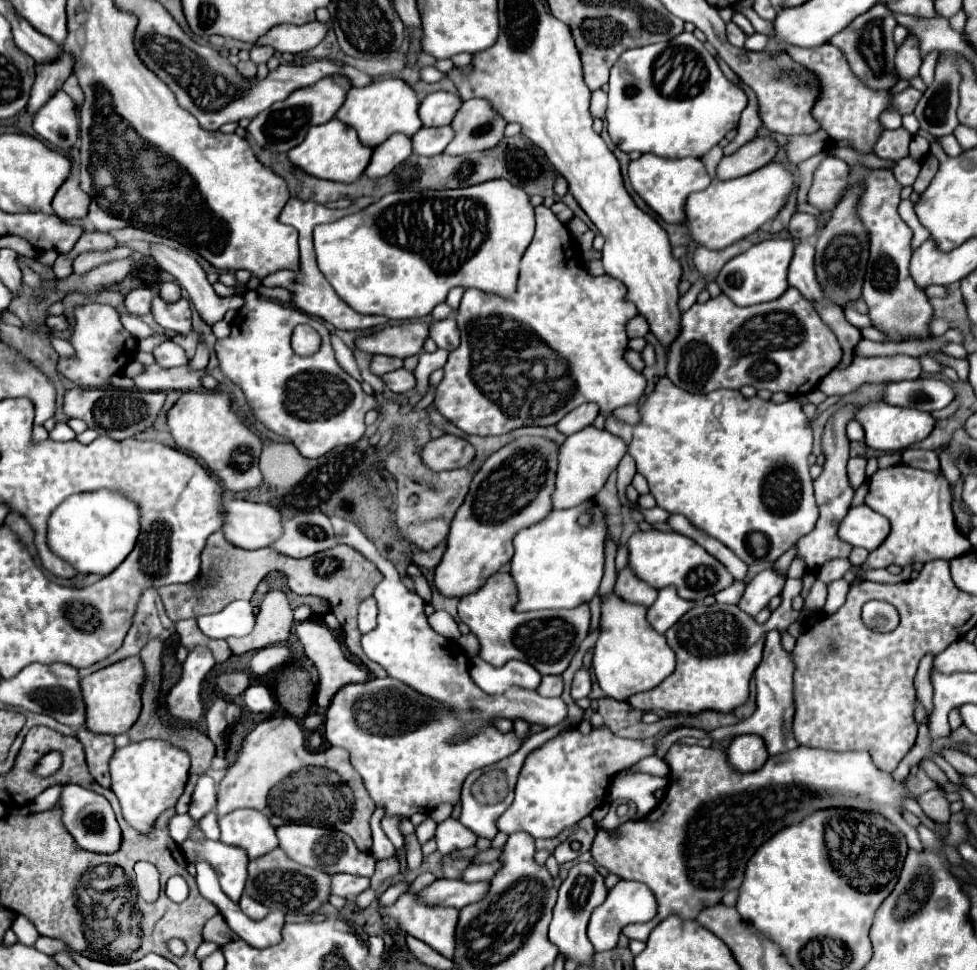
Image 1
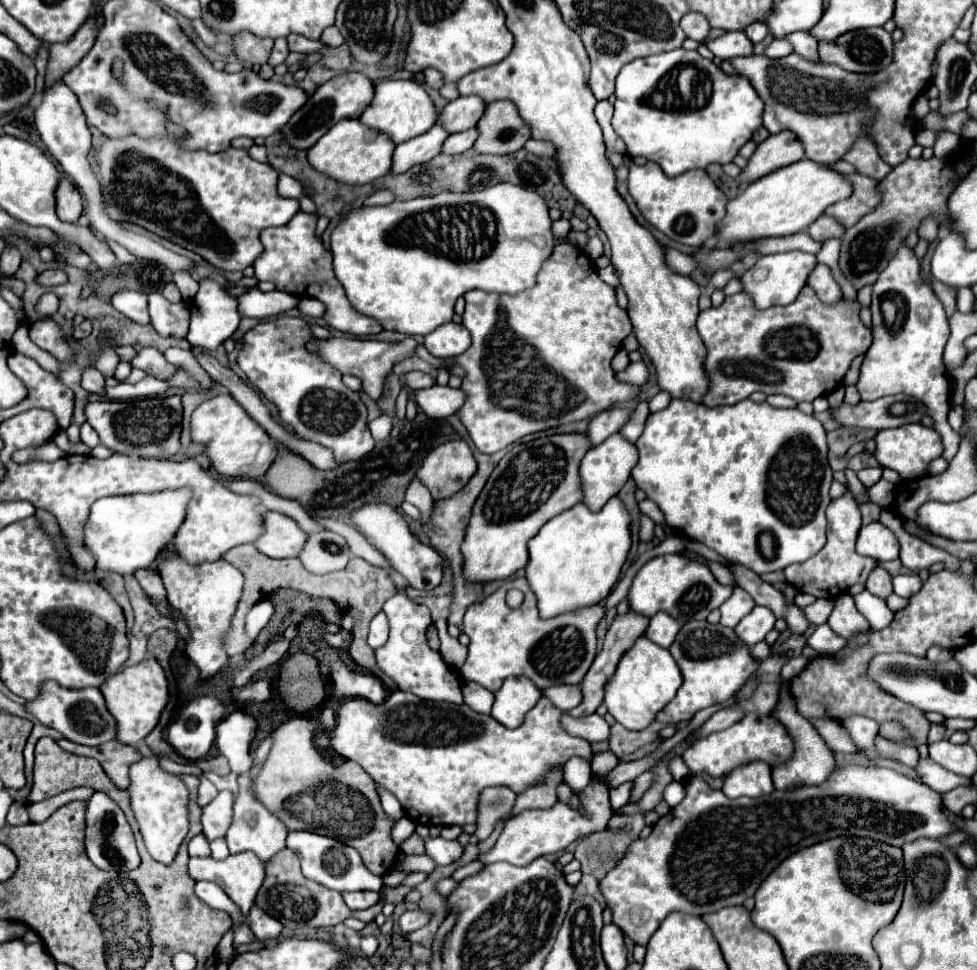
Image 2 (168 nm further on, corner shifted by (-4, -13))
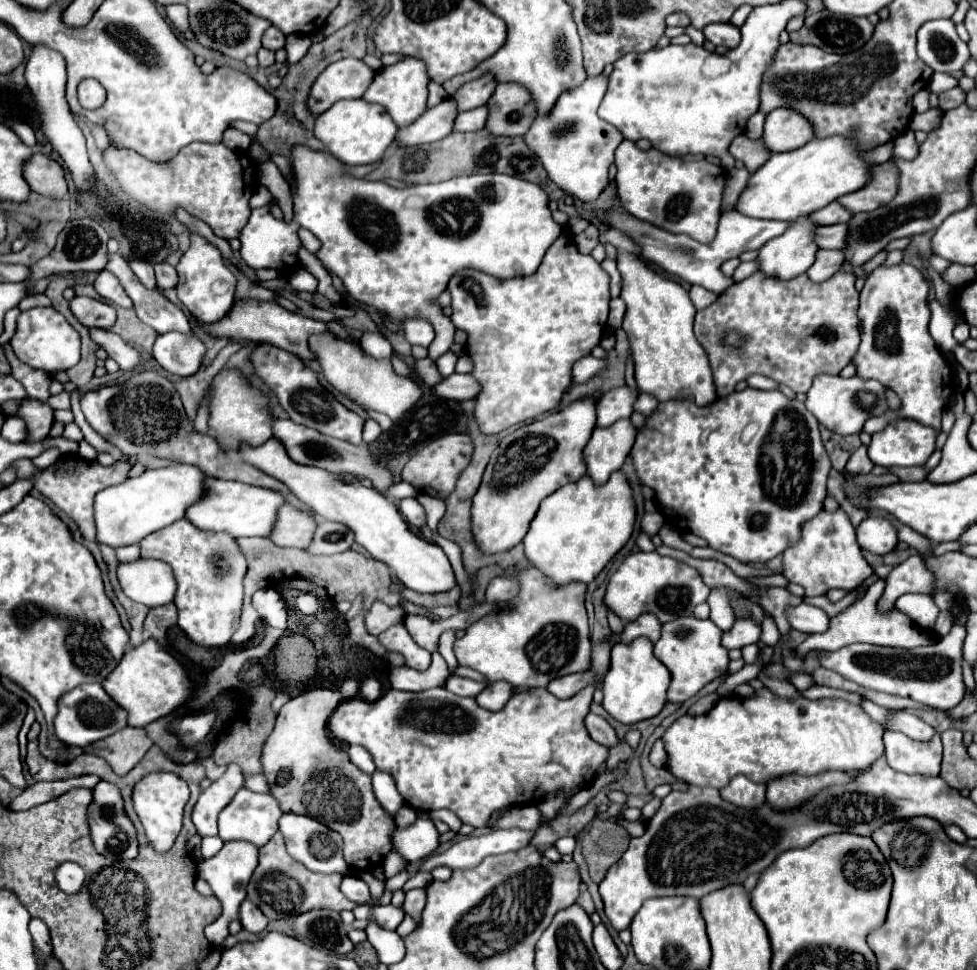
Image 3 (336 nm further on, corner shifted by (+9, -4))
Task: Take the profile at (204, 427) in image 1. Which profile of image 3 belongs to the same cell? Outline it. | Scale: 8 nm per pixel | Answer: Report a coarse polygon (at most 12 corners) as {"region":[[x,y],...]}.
{"region":[[223,369],[203,401],[227,453],[271,439],[261,391]]}

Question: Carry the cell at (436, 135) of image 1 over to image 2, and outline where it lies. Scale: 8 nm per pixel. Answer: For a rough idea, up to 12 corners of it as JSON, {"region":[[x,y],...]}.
{"region":[[478,128],[452,134],[442,152],[462,154],[474,146]]}

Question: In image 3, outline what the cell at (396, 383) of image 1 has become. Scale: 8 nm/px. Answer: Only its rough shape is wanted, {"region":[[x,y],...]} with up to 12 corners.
{"region":[[453,373],[433,387],[443,399],[473,399],[477,381]]}

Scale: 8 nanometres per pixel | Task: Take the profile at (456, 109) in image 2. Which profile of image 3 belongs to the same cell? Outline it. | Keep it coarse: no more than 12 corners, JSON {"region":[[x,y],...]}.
{"region":[[479,77],[451,95],[457,111],[485,105],[495,89],[493,77]]}

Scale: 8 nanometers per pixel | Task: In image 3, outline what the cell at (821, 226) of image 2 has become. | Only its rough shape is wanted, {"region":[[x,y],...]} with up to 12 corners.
{"region":[[837,201],[809,215],[817,225],[847,223],[847,213]]}

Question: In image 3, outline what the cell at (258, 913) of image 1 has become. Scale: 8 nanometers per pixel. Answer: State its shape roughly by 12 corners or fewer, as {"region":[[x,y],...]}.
{"region":[[249,899],[241,903],[239,921],[249,933],[265,931],[269,919]]}

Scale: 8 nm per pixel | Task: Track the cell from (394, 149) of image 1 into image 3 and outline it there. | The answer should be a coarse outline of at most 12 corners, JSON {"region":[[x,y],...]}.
{"region":[[443,99],[415,123],[399,129],[393,145],[441,141],[457,109]]}

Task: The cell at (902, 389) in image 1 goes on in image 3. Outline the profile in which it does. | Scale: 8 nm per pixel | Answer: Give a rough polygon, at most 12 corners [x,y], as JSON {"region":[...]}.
{"region":[[815,377],[805,407],[821,425],[861,433],[889,411],[879,381]]}

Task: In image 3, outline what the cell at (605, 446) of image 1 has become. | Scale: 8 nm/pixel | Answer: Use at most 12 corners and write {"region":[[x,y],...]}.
{"region":[[781,391],[671,399],[583,449],[629,451],[681,531],[767,563],[823,509],[819,423]]}

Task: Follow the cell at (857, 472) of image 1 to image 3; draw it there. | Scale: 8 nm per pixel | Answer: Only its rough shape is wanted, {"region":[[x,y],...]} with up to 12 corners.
{"region":[[861,445],[845,465],[849,473],[871,473],[873,461]]}

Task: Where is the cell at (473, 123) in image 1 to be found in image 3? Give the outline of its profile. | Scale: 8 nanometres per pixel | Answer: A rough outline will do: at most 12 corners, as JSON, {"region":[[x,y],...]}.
{"region":[[499,83],[485,129],[497,137],[529,131],[537,117],[521,85]]}

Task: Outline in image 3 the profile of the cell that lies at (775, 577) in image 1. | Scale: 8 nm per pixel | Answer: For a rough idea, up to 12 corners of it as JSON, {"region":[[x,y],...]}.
{"region":[[737,617],[723,633],[725,649],[741,649],[761,639],[761,625]]}

